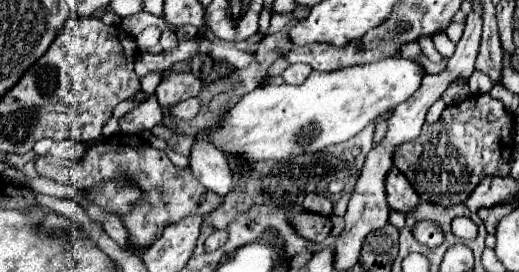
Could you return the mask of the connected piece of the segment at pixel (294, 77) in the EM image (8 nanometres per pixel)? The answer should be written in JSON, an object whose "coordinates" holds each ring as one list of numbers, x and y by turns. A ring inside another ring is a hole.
{"coordinates":[[290,64,284,72,282,72,282,78,284,82,288,84,302,84,308,74,312,72,312,66,310,64]]}

